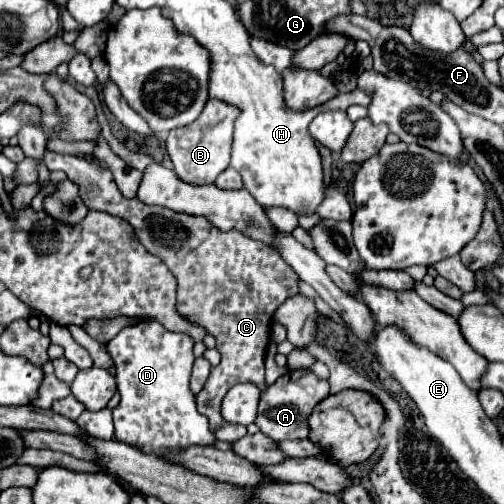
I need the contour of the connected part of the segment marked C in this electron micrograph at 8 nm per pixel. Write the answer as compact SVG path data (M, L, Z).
M45 149L43 155L43 165L49 171L65 171L69 175L71 181L75 181L81 187L81 199L85 201L85 205L89 209L95 211L105 211L111 215L117 215L121 219L125 219L127 223L133 225L141 245L155 257L163 259L169 267L169 271L175 275L177 279L177 309L179 315L183 315L185 319L189 319L191 323L203 327L209 335L213 335L217 339L217 351L221 353L221 363L217 367L211 369L211 375L205 383L205 387L201 389L201 393L197 395L197 409L209 419L211 429L215 433L217 439L221 441L237 441L243 435L247 435L245 427L235 427L227 421L223 421L223 417L219 415L219 407L221 401L225 397L225 393L237 385L237 383L255 383L261 391L267 389L265 383L265 355L267 355L267 347L271 341L271 323L273 323L273 313L277 311L277 307L287 299L299 293L297 289L297 275L295 271L291 271L291 267L287 267L287 263L283 263L283 259L279 257L279 253L269 247L267 243L259 243L247 235L243 235L241 231L219 231L219 227L215 227L209 219L197 217L197 215L183 215L183 213L175 213L167 207L159 207L159 205L147 205L143 201L135 199L125 199L121 195L121 191L117 189L111 171L101 169L101 167L93 167L91 163L77 159L75 155L65 155L65 153L55 153Z

